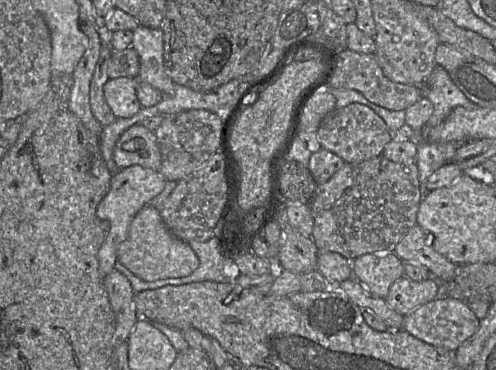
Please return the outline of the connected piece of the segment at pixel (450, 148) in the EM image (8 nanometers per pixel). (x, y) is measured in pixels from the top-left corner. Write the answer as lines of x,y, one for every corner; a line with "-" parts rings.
427,140
418,142
416,163
419,169
419,179
424,189
424,195
429,192
426,188
427,180
437,169
451,163
458,147
464,142
430,143

